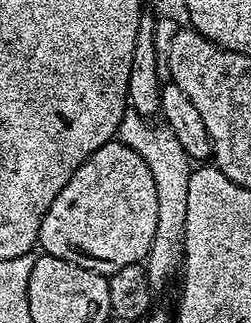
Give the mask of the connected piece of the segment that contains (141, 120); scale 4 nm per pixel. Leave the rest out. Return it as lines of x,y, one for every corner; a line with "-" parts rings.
133,110
123,112
123,119
119,122
117,132
118,142
126,145
129,149
133,149
141,157
141,161
145,161
145,165
149,165
149,173
153,173
153,185
157,185
157,233
153,237
153,245
149,249
145,266
147,268
147,276
149,277
149,285
152,292
159,293
159,290
166,285
171,279
171,274
176,274
183,258
183,238
185,237
185,209
189,201
189,177
193,170
193,161
185,153
185,149
181,149
181,141
177,141
177,137
173,133
173,129
169,129
162,122
152,121
148,116
137,113

